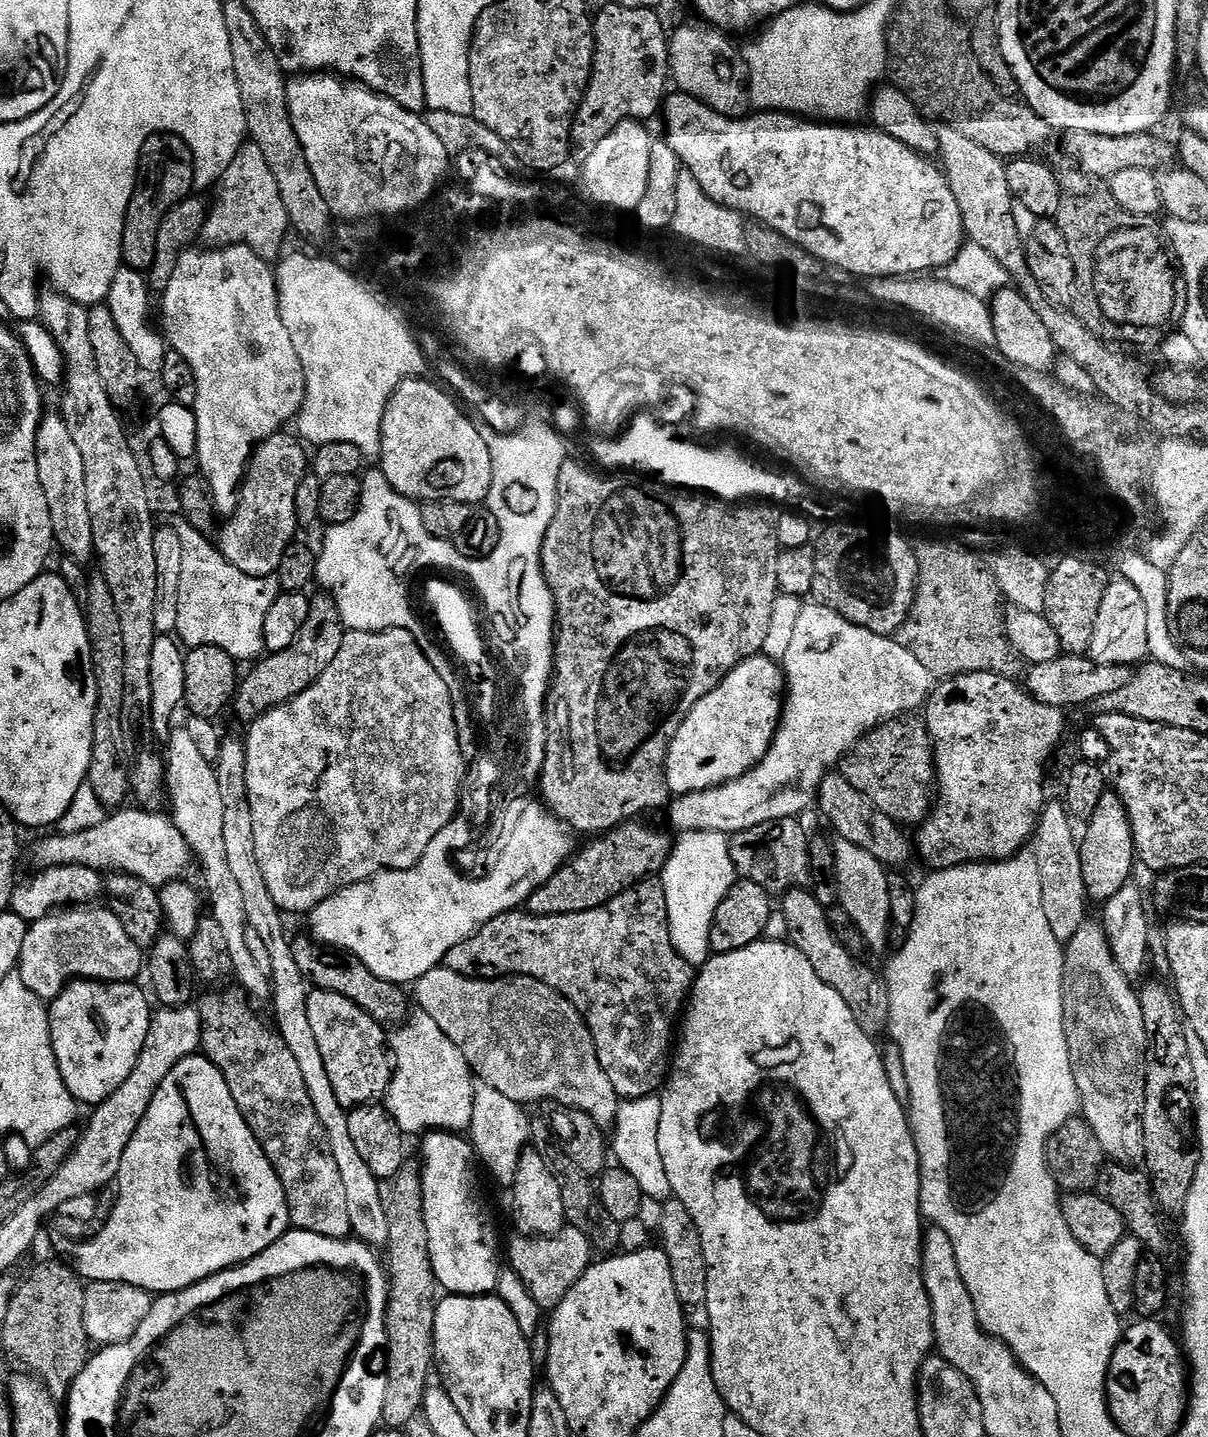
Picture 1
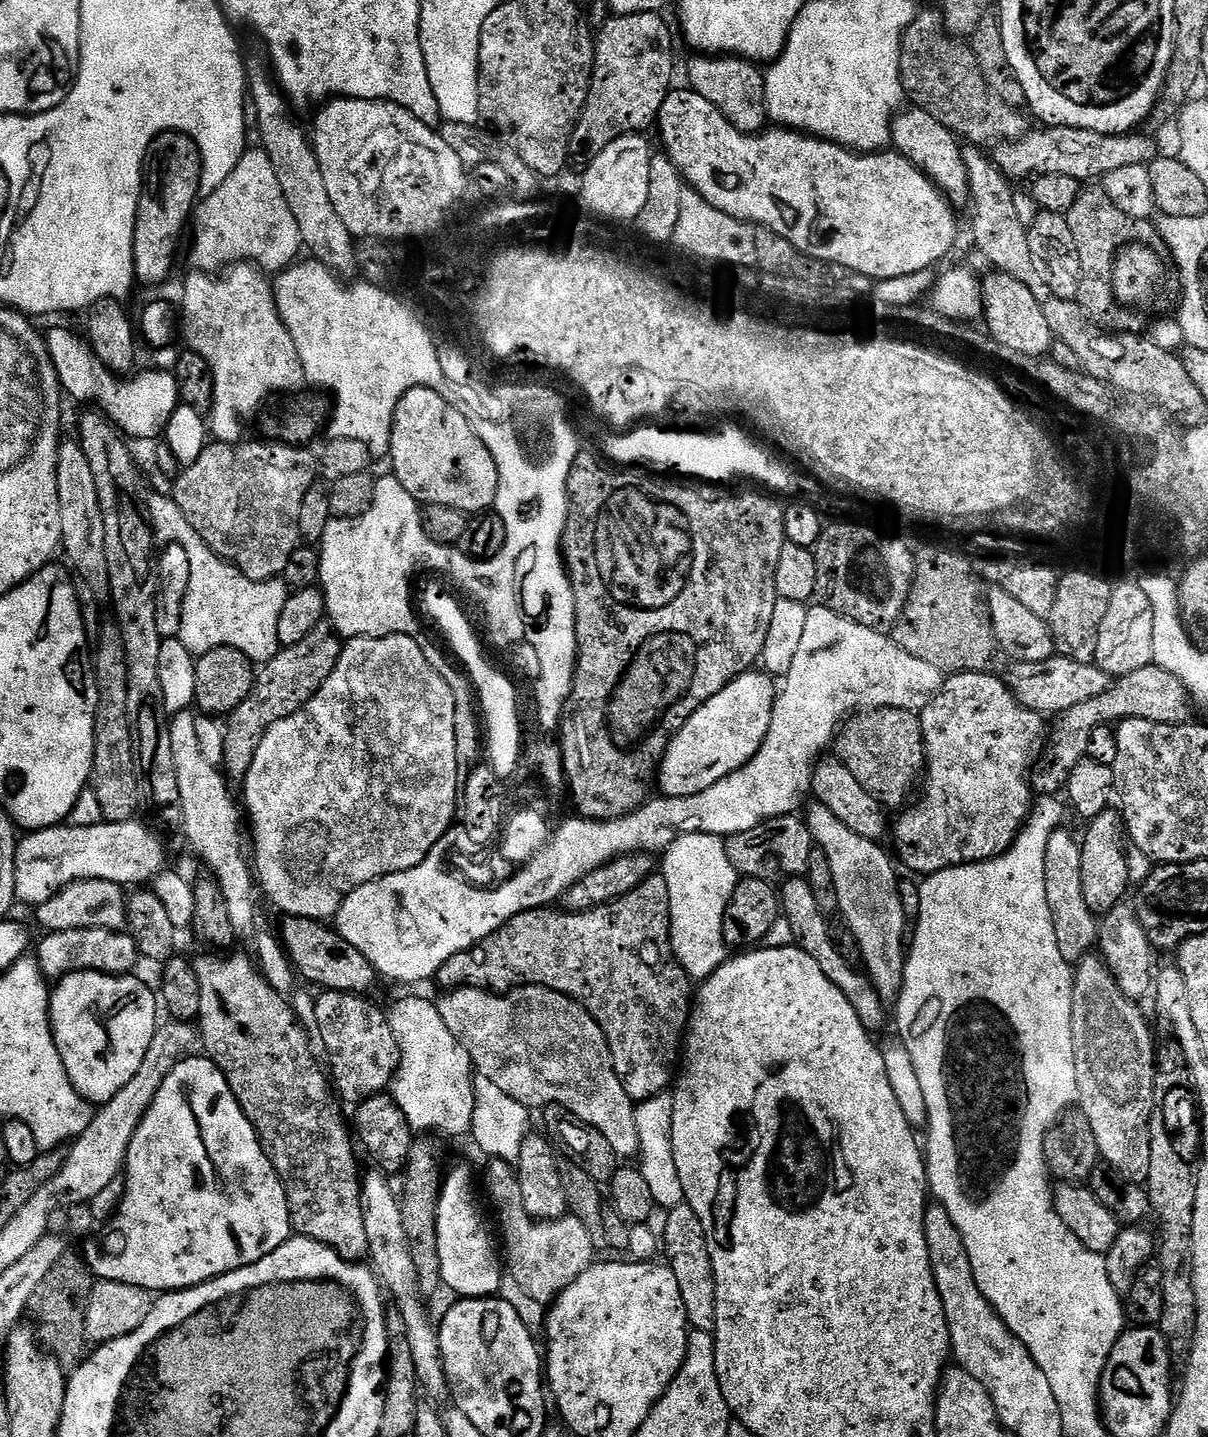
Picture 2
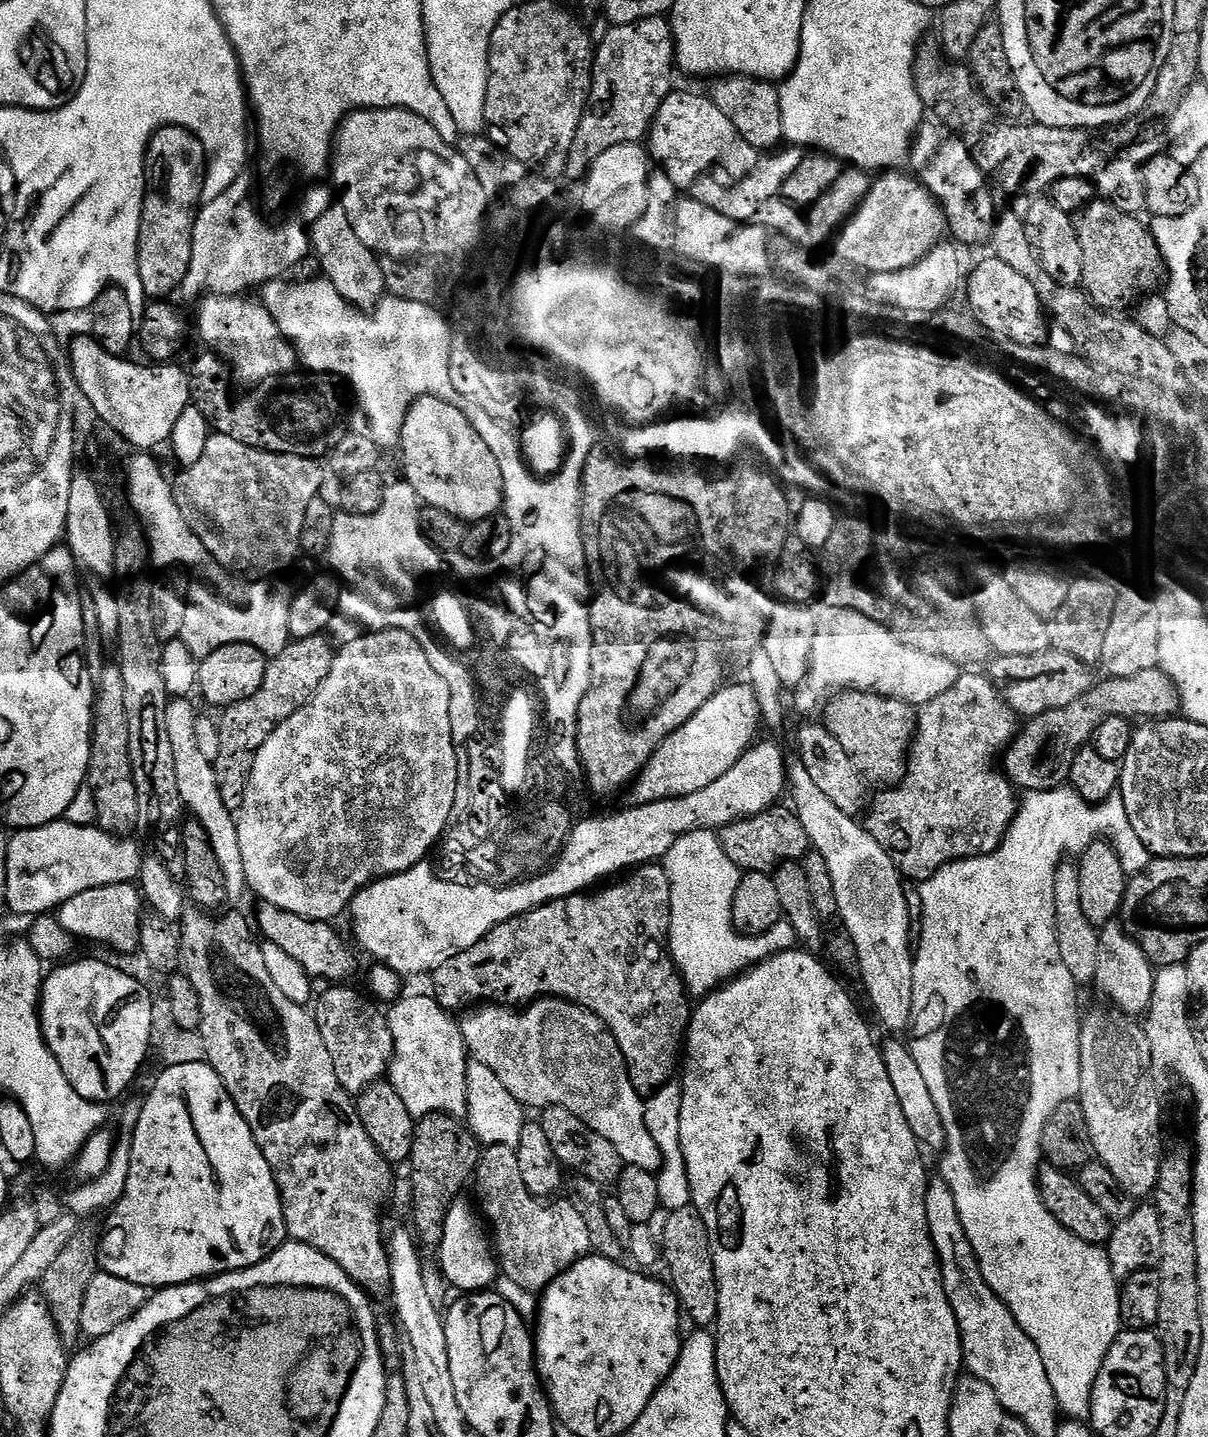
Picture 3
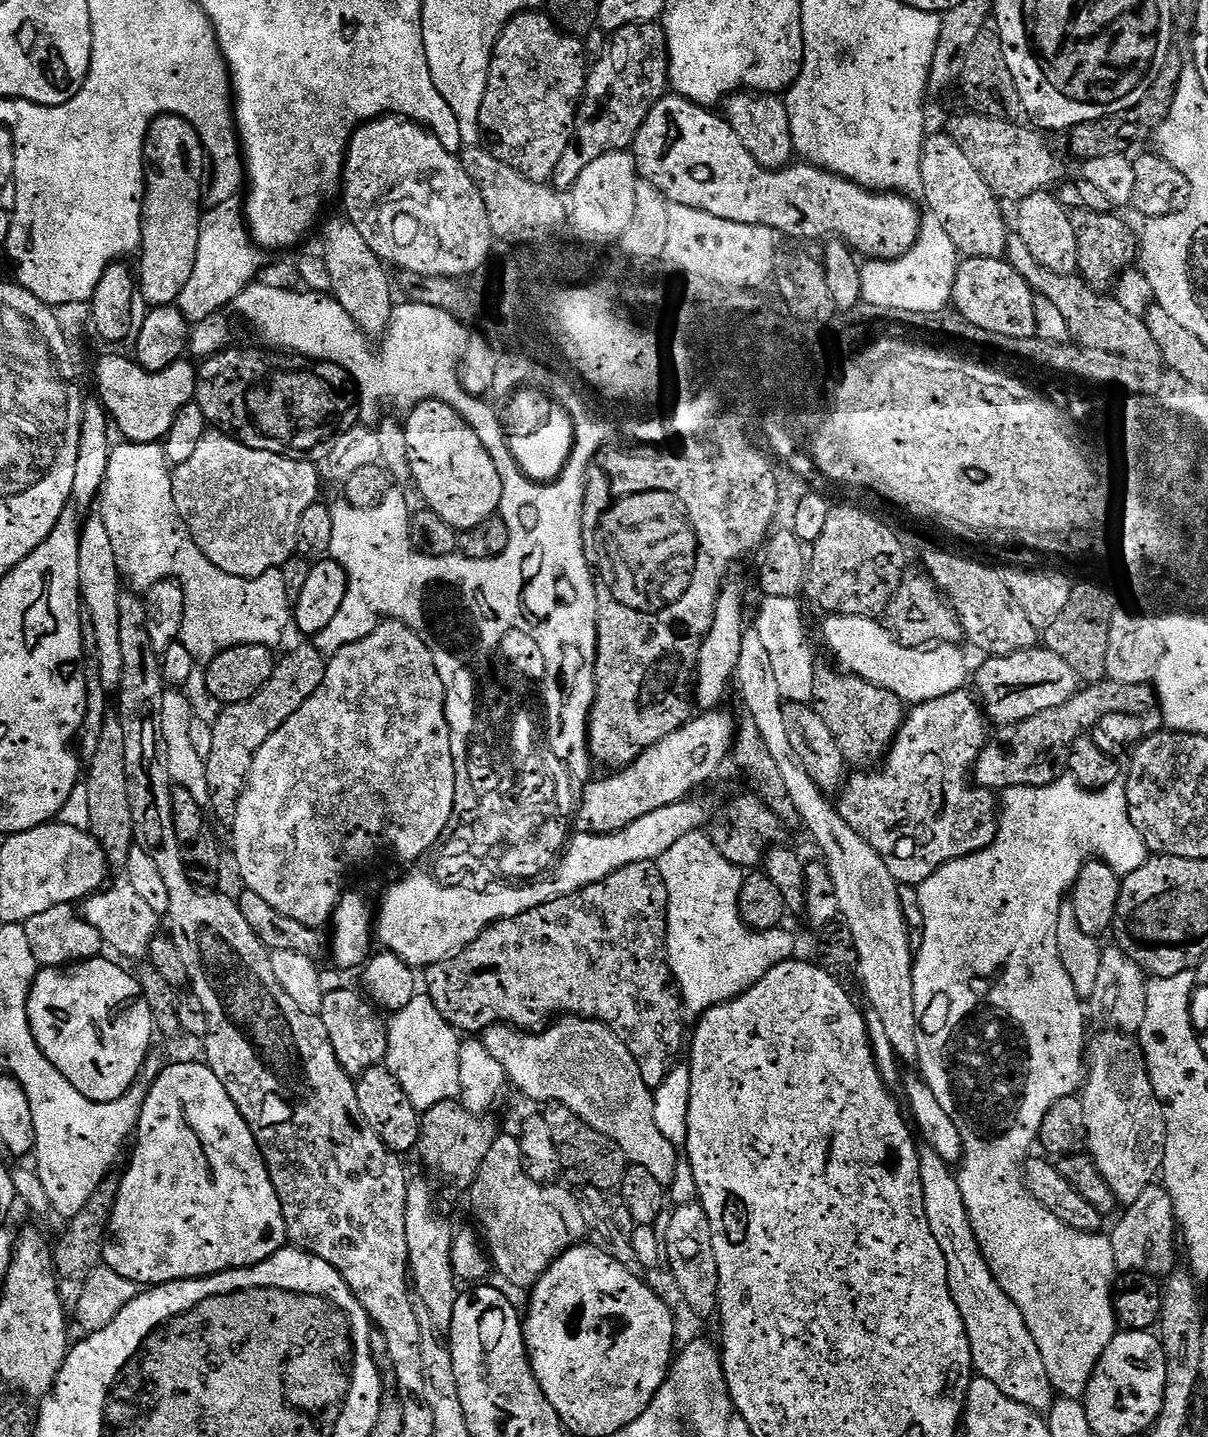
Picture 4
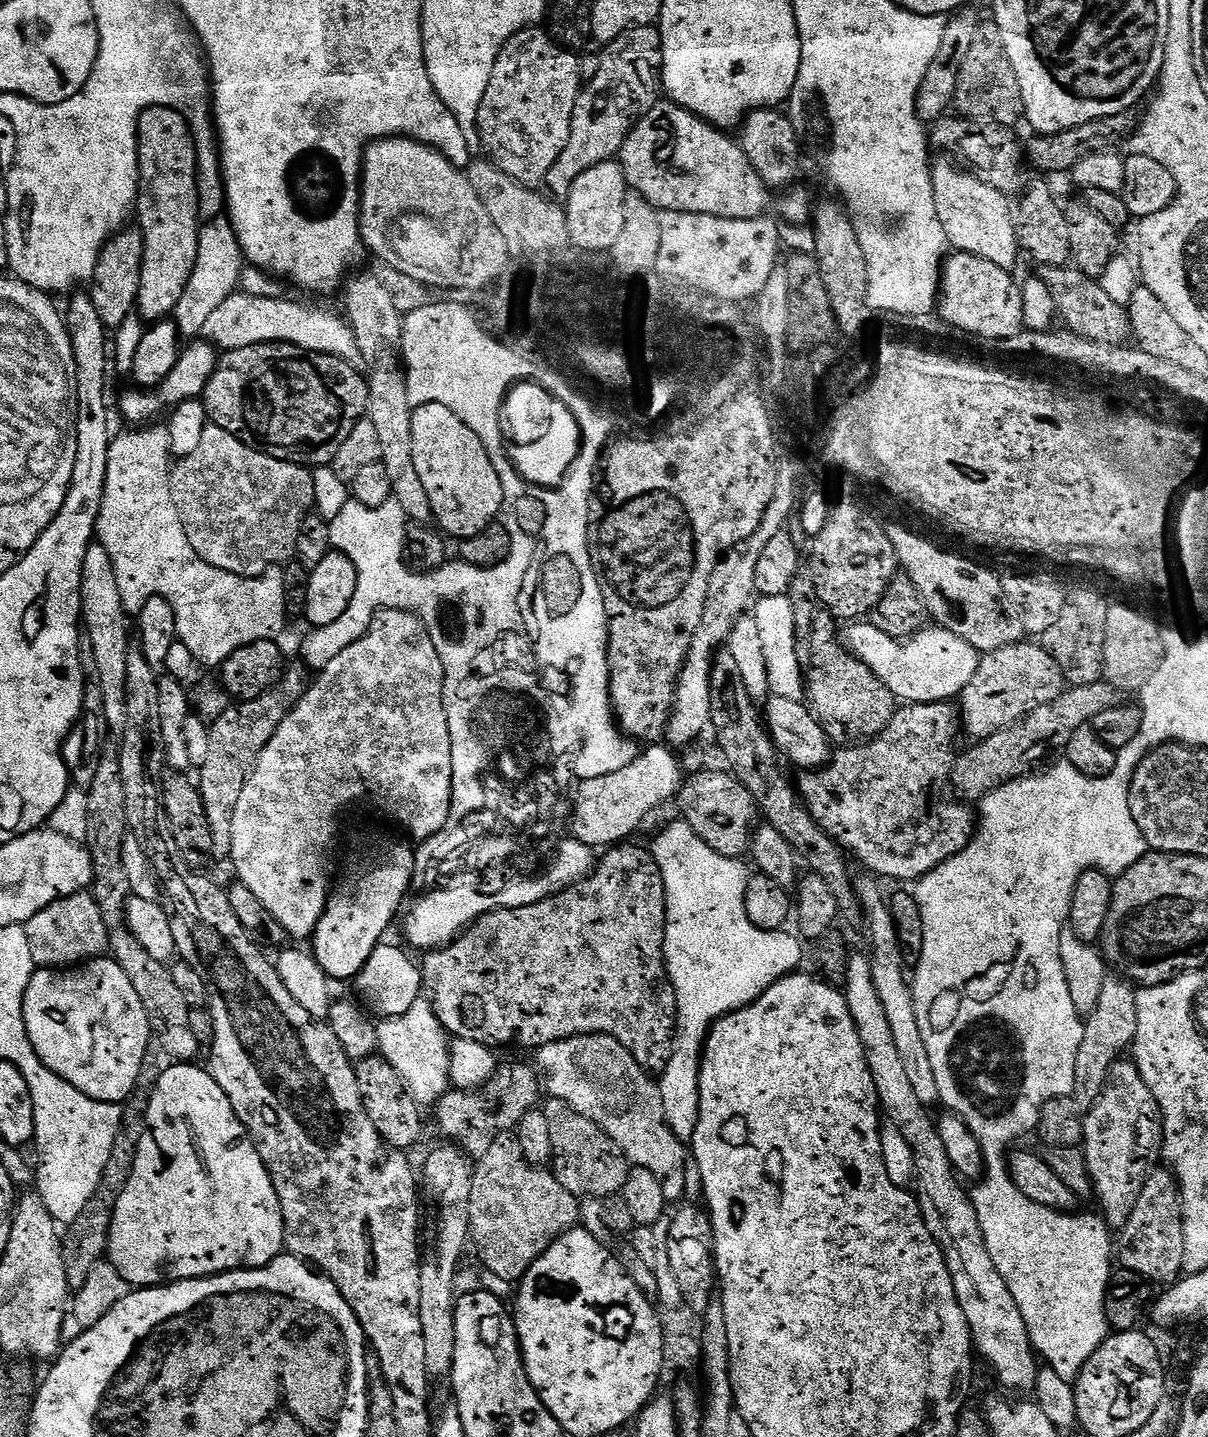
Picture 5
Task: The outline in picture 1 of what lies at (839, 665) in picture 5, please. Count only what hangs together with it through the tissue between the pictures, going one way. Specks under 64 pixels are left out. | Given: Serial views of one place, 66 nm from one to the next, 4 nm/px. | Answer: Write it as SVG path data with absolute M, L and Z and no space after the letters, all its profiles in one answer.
M897 718L873 729L856 745L842 768L842 775L854 790L866 794L882 814L901 826L920 826L928 819L934 807L934 781L938 776L928 725L923 719L912 719L916 718Z

